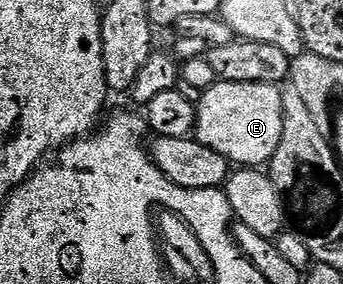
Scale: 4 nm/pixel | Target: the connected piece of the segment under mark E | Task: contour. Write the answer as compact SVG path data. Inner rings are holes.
M216 80L214 85L203 90L203 98L195 111L196 141L205 143L205 147L213 147L213 151L225 155L225 159L235 167L263 167L270 162L277 151L277 143L281 143L283 130L283 89L277 85L265 83L229 83Z

